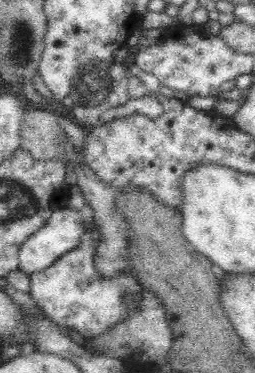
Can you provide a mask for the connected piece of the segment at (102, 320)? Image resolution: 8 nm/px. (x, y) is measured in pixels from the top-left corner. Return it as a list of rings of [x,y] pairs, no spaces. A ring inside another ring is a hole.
[[[96,228],[93,229],[92,236],[90,237],[85,230],[81,244],[77,248],[73,248],[71,252],[63,254],[55,262],[51,263],[43,270],[43,272],[35,272],[30,276],[30,296],[43,314],[51,317],[53,322],[57,323],[61,328],[70,327],[77,330],[79,334],[85,337],[94,337],[108,329],[115,321],[122,319],[126,310],[121,302],[121,297],[124,293],[140,293],[141,284],[135,275],[119,274],[113,280],[105,280],[98,272],[96,272],[93,262],[96,238],[99,236]]]

